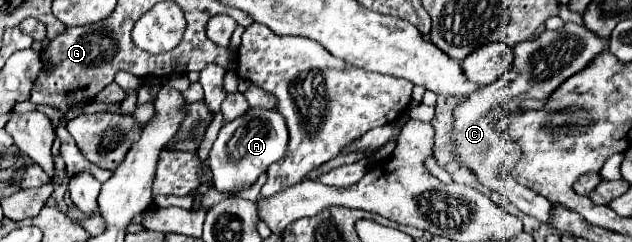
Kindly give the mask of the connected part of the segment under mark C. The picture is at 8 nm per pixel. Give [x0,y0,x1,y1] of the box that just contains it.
[453,23,607,223]

